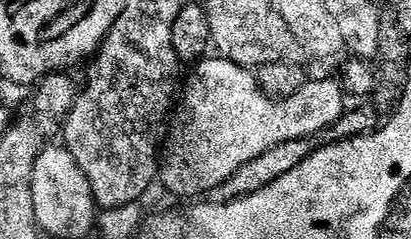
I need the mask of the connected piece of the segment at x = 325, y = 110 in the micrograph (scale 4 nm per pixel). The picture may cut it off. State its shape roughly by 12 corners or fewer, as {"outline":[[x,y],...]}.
{"outline":[[194,64],[161,187],[206,196],[265,149],[343,115],[338,82],[272,99],[248,68]]}

